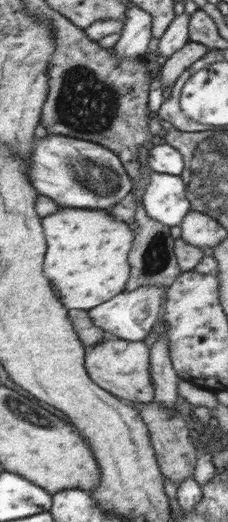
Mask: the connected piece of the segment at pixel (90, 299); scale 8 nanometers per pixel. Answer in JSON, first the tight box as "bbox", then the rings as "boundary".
{"bbox":[42,207,137,311],"boundary":[[[60,207],[56,214],[43,218],[42,224],[46,226],[50,246],[46,254],[46,274],[50,274],[68,310],[89,311],[125,291],[133,272],[128,254],[137,235],[130,230],[130,224],[114,220],[109,211],[70,207]]]}

